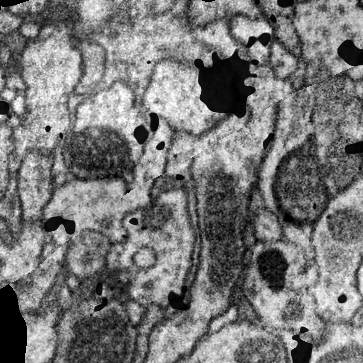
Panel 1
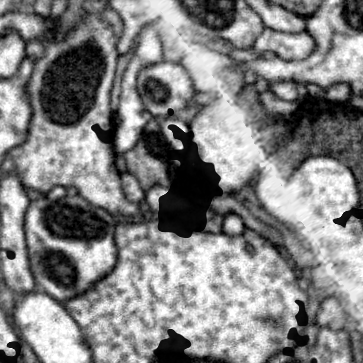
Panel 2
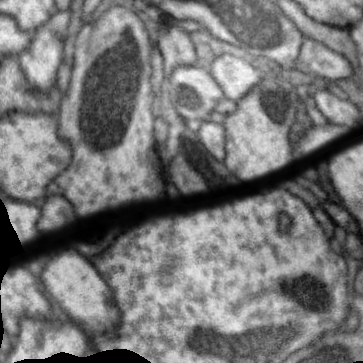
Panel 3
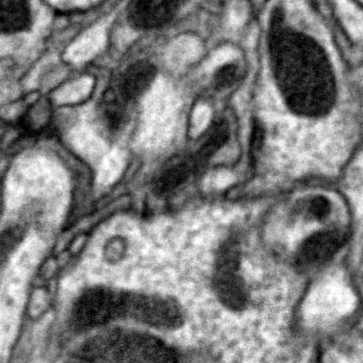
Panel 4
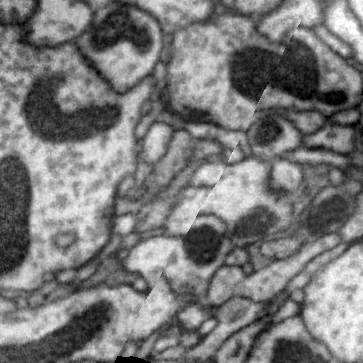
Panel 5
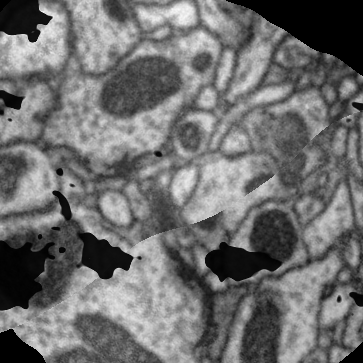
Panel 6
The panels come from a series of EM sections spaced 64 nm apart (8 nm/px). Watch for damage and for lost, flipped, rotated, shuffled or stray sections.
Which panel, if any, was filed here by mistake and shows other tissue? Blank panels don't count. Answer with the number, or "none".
1

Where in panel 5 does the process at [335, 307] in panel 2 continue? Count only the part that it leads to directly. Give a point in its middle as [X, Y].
[1, 306]

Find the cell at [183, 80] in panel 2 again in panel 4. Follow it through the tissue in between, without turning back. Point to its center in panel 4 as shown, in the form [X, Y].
[219, 71]

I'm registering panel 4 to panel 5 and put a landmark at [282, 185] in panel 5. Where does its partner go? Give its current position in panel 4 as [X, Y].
[182, 49]

